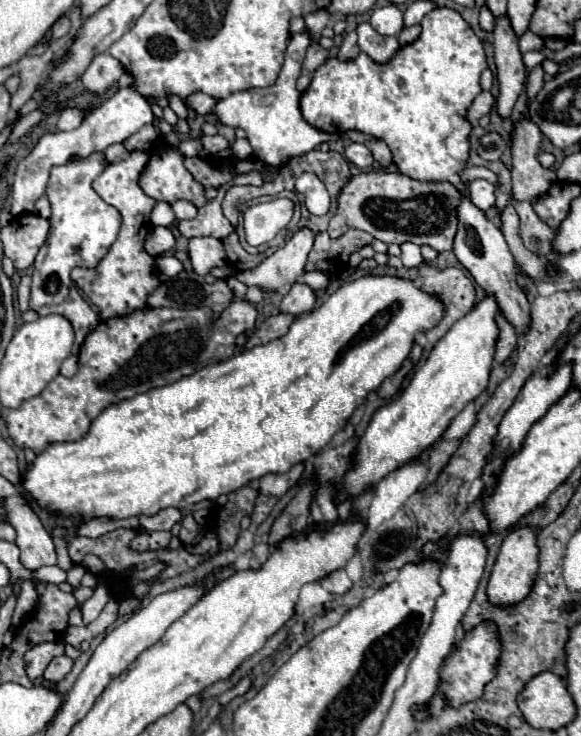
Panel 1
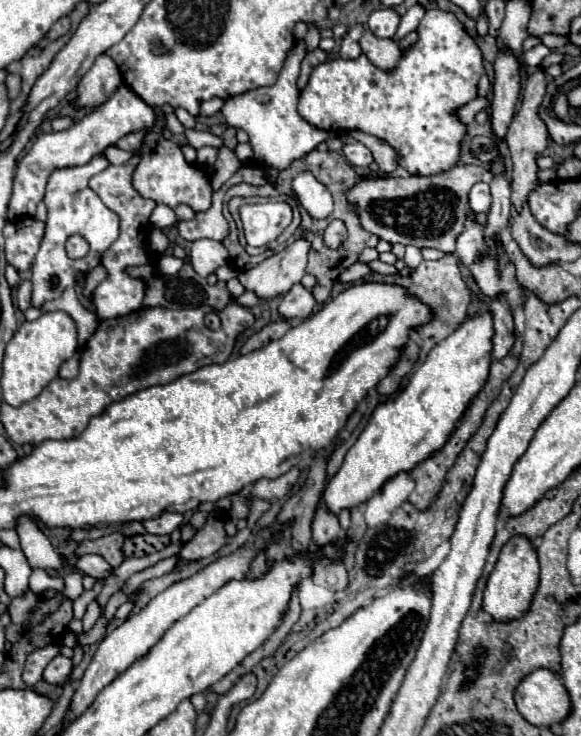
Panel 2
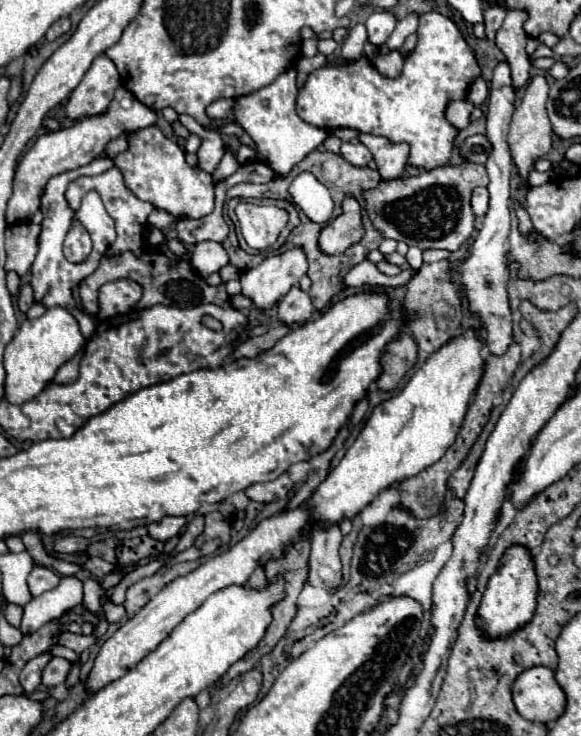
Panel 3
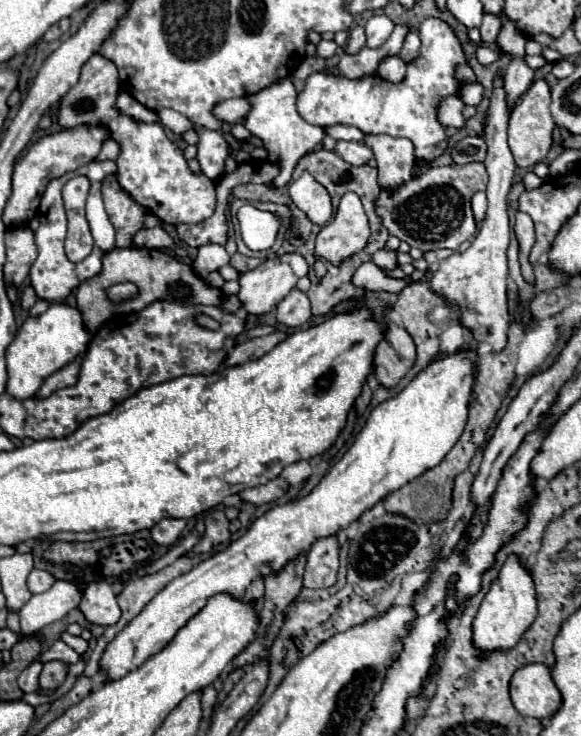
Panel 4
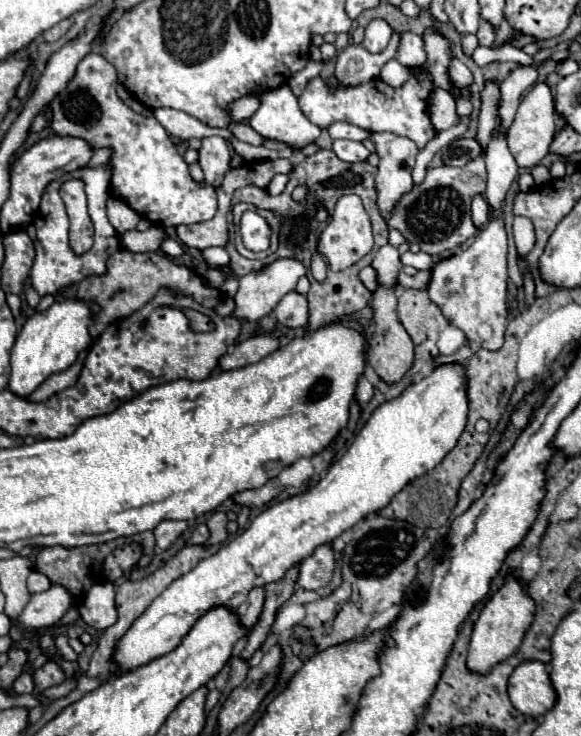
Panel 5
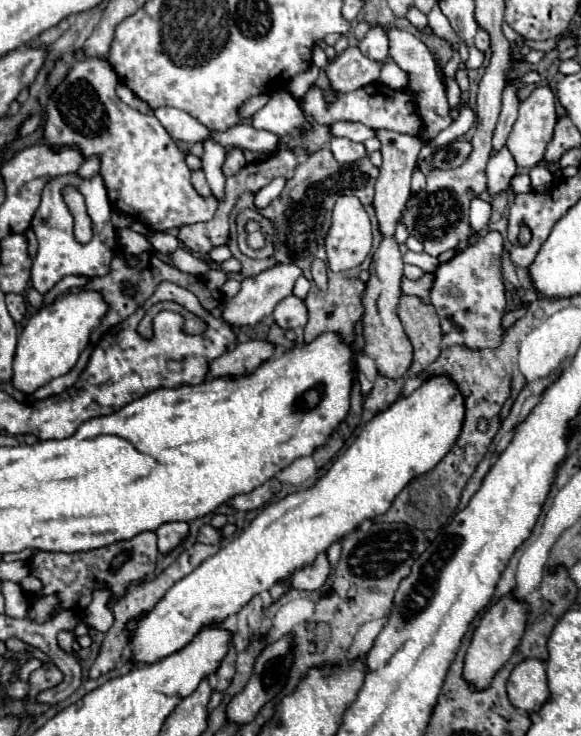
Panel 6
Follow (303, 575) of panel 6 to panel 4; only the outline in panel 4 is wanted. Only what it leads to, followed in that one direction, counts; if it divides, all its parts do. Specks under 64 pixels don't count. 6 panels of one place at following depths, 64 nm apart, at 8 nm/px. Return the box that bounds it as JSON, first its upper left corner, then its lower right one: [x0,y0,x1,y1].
[304,536,338,588]

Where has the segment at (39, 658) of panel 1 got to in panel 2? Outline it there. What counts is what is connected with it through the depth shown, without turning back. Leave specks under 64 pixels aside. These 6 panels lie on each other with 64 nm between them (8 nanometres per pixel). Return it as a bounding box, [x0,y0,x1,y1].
[22,644,58,688]

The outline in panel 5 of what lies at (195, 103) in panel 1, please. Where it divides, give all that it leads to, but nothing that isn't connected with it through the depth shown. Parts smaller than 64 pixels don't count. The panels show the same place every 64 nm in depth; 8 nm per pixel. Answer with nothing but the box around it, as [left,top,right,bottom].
[228,96,260,122]

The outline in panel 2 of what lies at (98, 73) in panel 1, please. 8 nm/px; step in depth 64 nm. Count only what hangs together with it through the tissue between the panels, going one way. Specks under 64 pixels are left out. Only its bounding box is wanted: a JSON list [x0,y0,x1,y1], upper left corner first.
[74,53,122,108]

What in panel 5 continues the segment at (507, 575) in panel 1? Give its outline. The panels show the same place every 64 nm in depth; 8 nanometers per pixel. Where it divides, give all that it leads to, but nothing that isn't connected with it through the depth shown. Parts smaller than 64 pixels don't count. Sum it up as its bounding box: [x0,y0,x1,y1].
[466,578,536,674]

